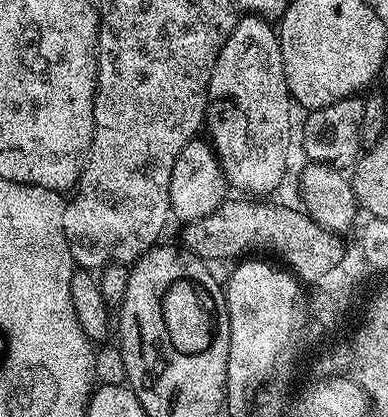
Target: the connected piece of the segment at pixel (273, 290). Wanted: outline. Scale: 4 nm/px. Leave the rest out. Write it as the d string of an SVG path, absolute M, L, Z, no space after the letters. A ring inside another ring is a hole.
M241 260L236 270L228 277L228 285L224 289L224 302L228 308L230 319L230 351L232 353L232 396L248 393L268 369L272 369L272 361L276 361L276 353L280 353L280 345L288 341L288 333L292 333L292 321L296 321L296 287L301 283L295 272L287 268L279 269L268 261Z

